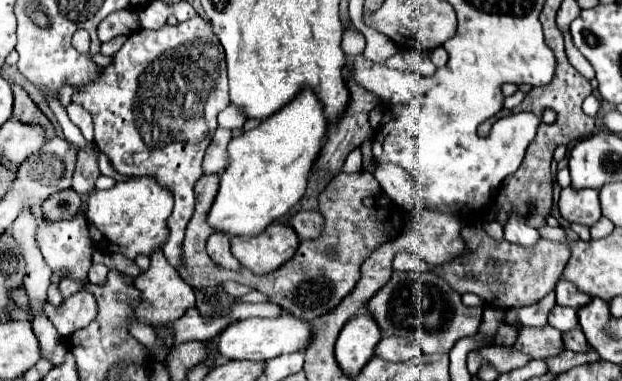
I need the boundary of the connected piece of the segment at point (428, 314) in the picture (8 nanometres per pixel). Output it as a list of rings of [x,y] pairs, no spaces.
[[[433,269],[425,275],[393,271],[391,279],[365,303],[365,309],[373,315],[381,335],[403,335],[405,339],[419,343],[423,353],[449,353],[461,337],[477,333],[483,317],[483,307],[463,305],[461,293],[451,289]]]

